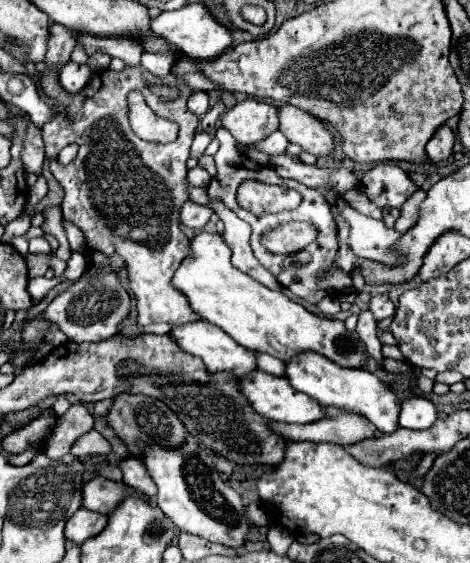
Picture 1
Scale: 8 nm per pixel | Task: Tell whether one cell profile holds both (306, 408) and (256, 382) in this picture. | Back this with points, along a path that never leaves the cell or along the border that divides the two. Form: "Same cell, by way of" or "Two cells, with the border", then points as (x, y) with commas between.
Same cell, by way of (293, 406)

